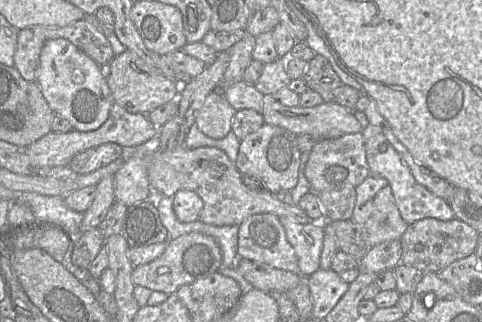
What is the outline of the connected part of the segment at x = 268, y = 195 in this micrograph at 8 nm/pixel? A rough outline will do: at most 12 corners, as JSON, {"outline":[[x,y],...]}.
{"outline":[[214,147],[148,151],[158,196],[203,201],[200,220],[239,226],[255,214],[313,222],[297,205],[242,182]]}

